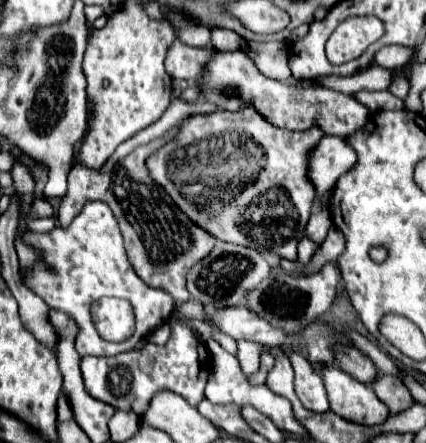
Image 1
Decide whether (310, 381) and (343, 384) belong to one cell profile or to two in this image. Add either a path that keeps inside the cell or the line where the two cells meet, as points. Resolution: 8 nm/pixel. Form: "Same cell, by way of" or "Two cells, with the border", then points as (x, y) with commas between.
Two cells, with the border (314, 366), (315, 371), (318, 371), (322, 377), (330, 410)

